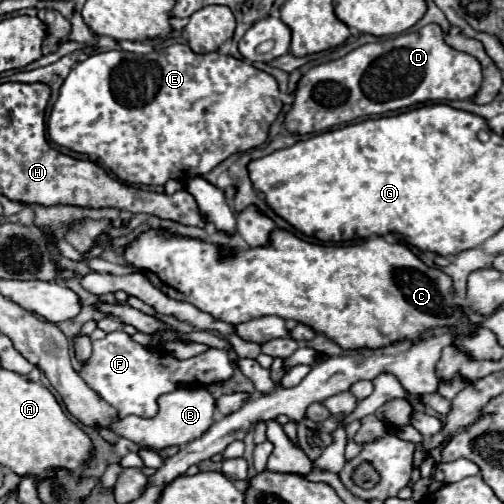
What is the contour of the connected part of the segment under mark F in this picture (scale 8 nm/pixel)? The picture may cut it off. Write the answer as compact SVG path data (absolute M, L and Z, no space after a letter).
M116 330L106 334L102 340L92 344L92 358L82 366L82 380L110 406L114 406L120 416L142 416L152 418L158 412L156 398L160 394L172 392L180 386L206 386L216 380L230 380L234 374L234 364L230 354L220 348L208 348L206 352L188 358L174 360L162 350L144 348L134 342L126 332Z

